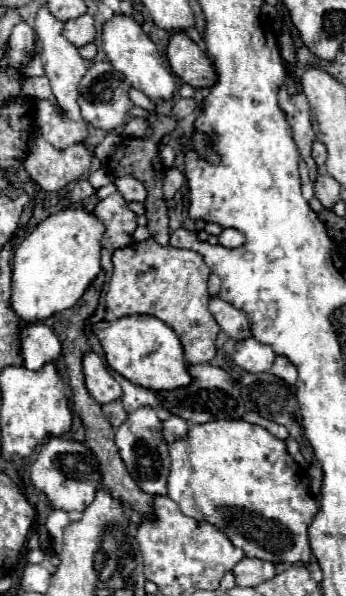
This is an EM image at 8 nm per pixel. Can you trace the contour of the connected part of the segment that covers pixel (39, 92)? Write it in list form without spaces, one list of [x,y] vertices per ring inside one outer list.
[[[42,75],[42,77],[26,77],[22,81],[22,95],[30,97],[34,101],[42,101],[42,99],[52,101],[52,91],[50,91],[48,77],[46,75]]]

